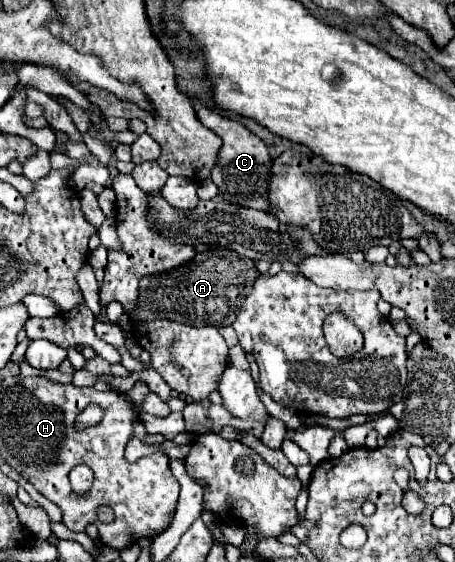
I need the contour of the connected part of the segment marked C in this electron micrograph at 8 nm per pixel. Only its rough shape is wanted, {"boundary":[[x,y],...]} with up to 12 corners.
{"boundary":[[191,101],[223,139],[211,179],[229,203],[267,211],[271,157],[239,121]]}

